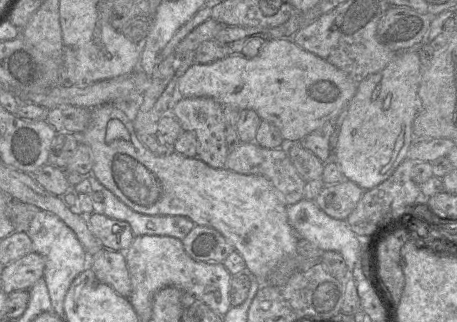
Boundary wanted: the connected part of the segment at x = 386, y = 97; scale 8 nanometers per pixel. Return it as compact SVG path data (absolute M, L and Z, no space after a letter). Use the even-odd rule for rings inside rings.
M416 49L406 50L381 71L369 75L358 83L352 100L345 109L345 118L340 126L335 154L332 155L343 176L364 191L370 190L388 179L407 158L412 144L412 122L418 111L418 88L422 67Z

